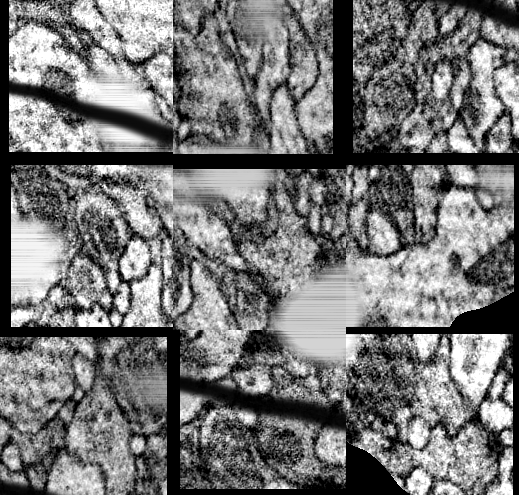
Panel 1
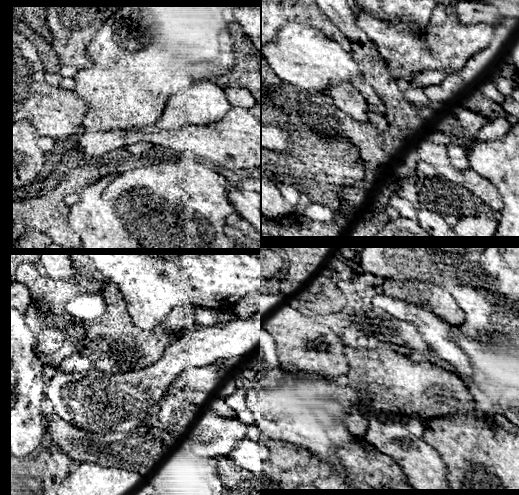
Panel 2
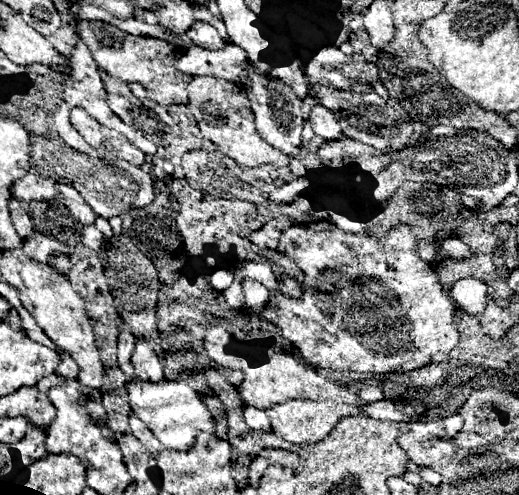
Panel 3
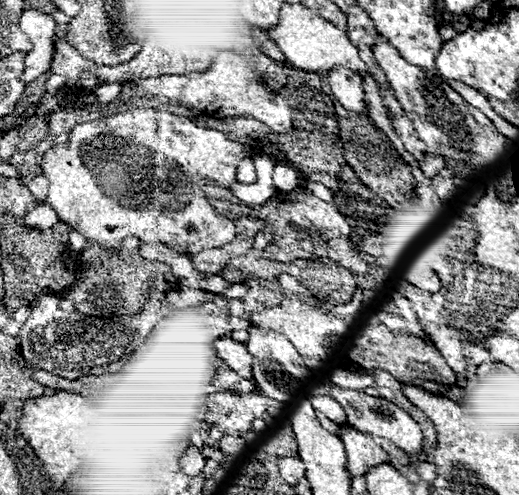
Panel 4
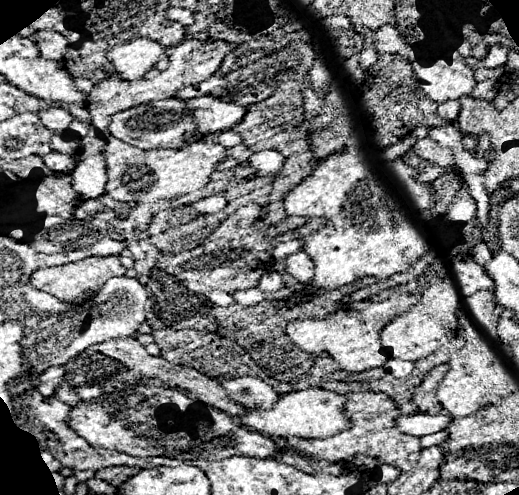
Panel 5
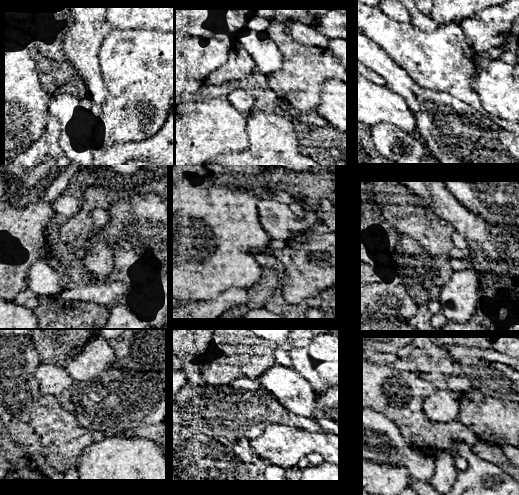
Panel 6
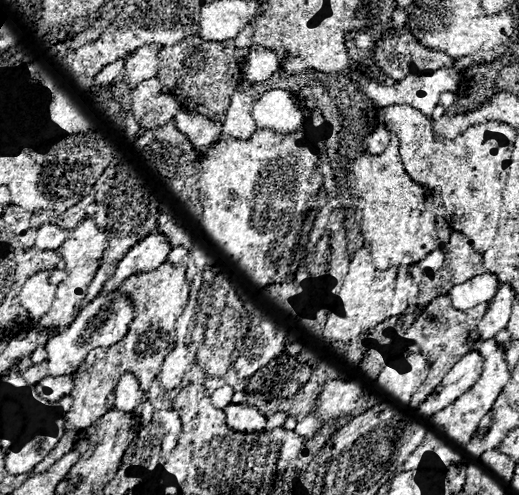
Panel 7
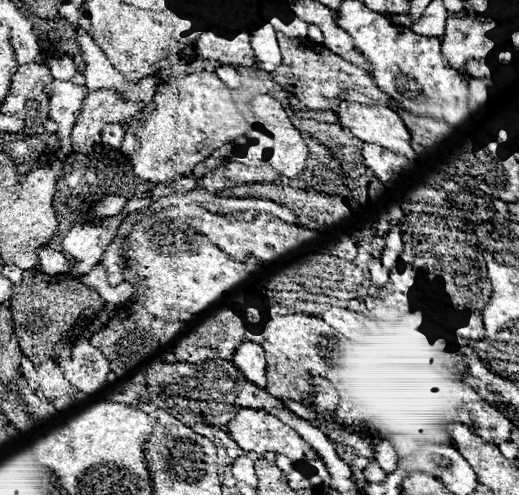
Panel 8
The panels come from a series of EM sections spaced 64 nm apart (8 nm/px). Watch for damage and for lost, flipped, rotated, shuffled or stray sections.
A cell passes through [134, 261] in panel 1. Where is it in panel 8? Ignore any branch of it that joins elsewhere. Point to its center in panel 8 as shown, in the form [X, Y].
[251, 359]

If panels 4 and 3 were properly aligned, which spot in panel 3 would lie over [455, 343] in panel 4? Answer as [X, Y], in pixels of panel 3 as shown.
[68, 55]

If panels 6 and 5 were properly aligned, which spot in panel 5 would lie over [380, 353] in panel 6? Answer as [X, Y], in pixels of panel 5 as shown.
[166, 205]

